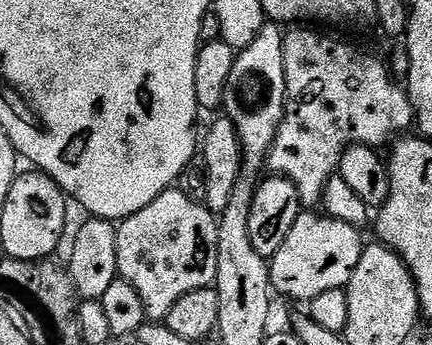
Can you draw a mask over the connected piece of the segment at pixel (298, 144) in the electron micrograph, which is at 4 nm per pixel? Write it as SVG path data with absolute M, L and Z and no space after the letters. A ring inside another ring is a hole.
M293 28L293 30L284 35L285 40L285 79L287 80L287 88L289 89L289 97L287 99L287 109L285 111L285 119L277 133L275 143L275 162L277 158L276 173L283 178L290 178L295 184L299 196L301 197L301 205L305 208L317 208L322 205L325 197L325 186L338 173L341 165L341 157L343 152L349 146L354 144L364 144L374 148L381 148L381 145L392 143L398 136L404 135L408 126L412 127L415 122L413 113L413 105L409 99L408 89L404 85L396 86L394 75L391 73L390 67L385 66L373 54L364 54L361 50L356 50L353 46L348 46L345 42L340 42L337 38L332 38L329 34L320 34L317 28Z

